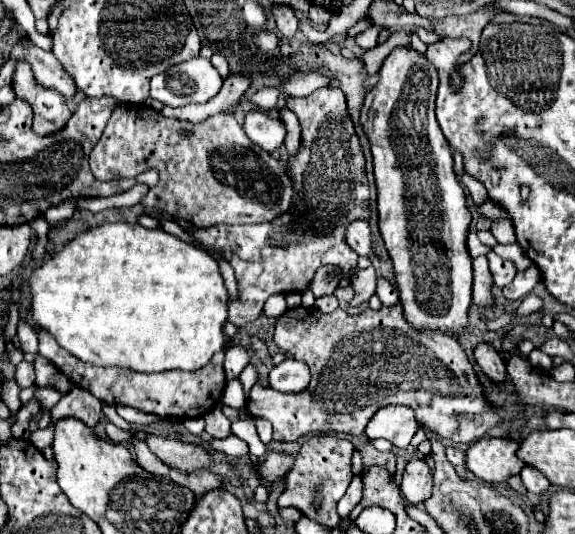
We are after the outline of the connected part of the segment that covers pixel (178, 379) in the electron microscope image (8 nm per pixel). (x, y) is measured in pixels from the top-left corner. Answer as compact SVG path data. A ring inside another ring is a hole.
M35 328L39 336L39 350L43 356L47 356L59 372L63 372L75 386L89 390L95 398L99 398L105 404L125 404L131 408L137 408L147 414L159 414L159 416L181 416L181 418L199 418L209 412L209 406L213 408L217 404L217 384L219 384L219 400L225 390L225 372L223 372L223 352L215 354L207 366L201 370L195 370L193 374L171 370L165 374L137 374L133 370L121 370L121 368L103 368L85 364L77 358L73 358L69 352L65 352L57 340L45 332L45 328Z

